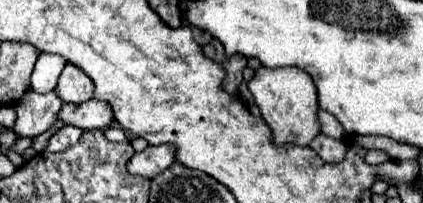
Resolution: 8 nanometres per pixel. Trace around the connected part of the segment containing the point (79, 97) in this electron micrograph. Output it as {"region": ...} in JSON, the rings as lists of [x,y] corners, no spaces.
{"region":[[[66,64],[54,92],[58,94],[58,98],[62,98],[62,102],[82,104],[82,102],[92,100],[94,84],[90,82],[90,78],[86,74],[82,74],[80,68],[76,68],[72,64]]]}

